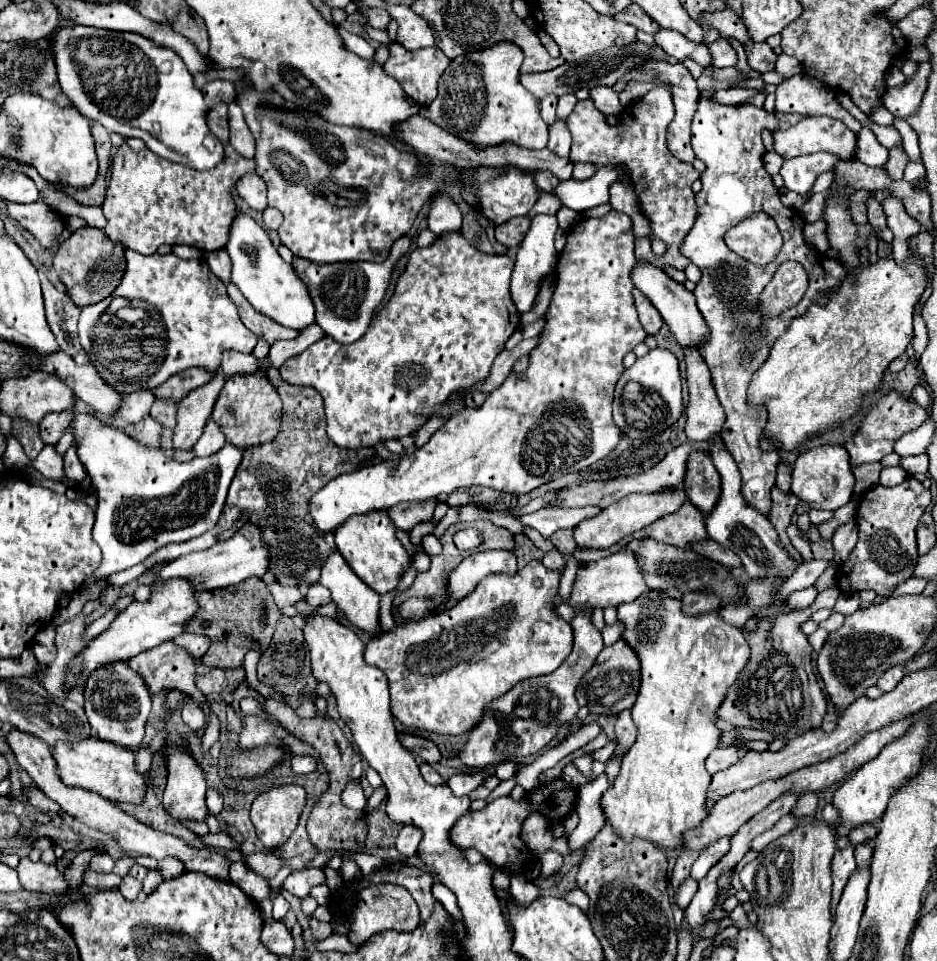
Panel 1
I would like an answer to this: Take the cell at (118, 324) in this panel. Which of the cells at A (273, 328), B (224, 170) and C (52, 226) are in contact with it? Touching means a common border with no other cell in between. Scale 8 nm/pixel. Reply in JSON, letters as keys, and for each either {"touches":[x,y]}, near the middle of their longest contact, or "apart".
{"A":{"touches":[238,313]},"B":{"touches":[141,253]},"C":"apart"}

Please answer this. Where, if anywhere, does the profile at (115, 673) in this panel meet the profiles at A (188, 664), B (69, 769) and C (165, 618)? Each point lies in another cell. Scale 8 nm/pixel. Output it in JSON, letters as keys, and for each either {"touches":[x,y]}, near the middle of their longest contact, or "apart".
{"A":{"touches":[140,675]},"B":{"touches":[110,742]},"C":{"touches":[100,667]}}

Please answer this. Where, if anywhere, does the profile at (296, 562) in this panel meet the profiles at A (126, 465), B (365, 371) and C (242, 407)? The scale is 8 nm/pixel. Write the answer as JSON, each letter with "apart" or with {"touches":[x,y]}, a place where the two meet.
{"A":{"touches":[222,508]},"B":{"touches":[324,413]},"C":{"touches":[281,412]}}

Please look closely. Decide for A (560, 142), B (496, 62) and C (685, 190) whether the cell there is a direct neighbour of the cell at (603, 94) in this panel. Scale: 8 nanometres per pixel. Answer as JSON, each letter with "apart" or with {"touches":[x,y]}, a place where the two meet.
{"A":"apart","B":"apart","C":{"touches":[597,107]}}

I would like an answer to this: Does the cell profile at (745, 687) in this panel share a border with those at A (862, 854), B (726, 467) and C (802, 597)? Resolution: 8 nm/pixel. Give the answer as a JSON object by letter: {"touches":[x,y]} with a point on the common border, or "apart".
{"A":"apart","B":{"touches":[764,575]},"C":{"touches":[795,607]}}

